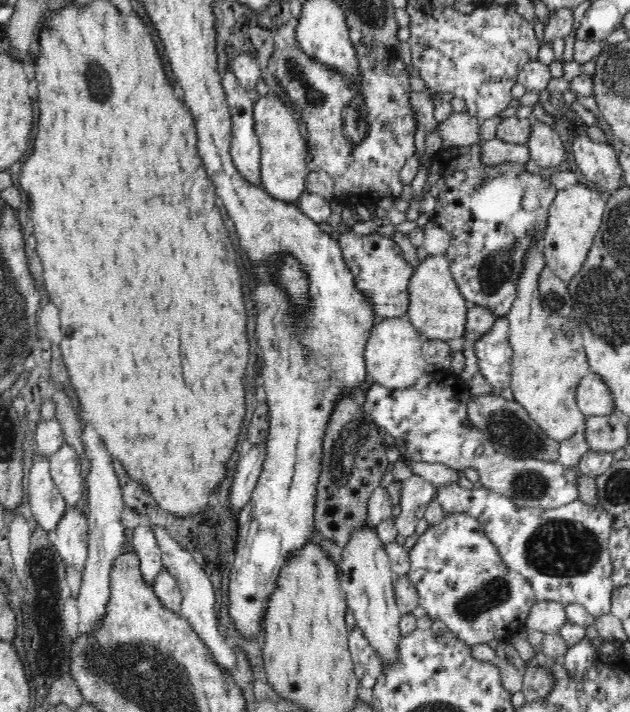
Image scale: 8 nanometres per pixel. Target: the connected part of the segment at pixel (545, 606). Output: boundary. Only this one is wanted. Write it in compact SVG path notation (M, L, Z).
M538 601L530 610L526 628L546 633L548 630L559 630L566 621L565 607L560 602Z

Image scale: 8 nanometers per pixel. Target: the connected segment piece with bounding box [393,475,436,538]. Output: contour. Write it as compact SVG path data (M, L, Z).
M413 475L404 481L399 504L402 512L393 520L398 535L405 538L412 536L419 520L425 515L428 504L435 498L436 487L424 478Z

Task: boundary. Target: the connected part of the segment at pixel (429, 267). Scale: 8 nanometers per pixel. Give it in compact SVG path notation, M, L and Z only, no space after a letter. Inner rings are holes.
M428 255L410 276L408 284L410 306L406 318L416 327L423 338L448 341L465 336L468 306L455 278L450 271L448 259L444 255Z

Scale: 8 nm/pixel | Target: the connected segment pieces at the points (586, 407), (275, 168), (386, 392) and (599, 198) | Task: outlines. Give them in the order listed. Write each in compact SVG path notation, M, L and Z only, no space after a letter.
M592 370L579 382L576 402L586 417L608 416L614 412L614 397L610 387Z
M270 92L268 96L261 97L255 102L254 121L261 150L260 186L279 201L296 203L305 191L306 179L310 173L307 165L308 147L300 136L298 120L294 118L289 107Z
M445 368L432 373L424 373L410 388L387 389L374 383L365 394L363 409L380 429L384 428L394 436L395 454L411 462L440 463L459 472L465 468L478 471L479 481L484 489L500 494L510 500L516 509L560 509L579 499L577 485L566 480L565 467L556 461L542 461L536 458L516 459L496 450L474 423L468 418L468 402L472 395L467 383L454 372Z
M582 183L557 189L549 206L548 224L541 242L545 266L563 281L568 282L582 269L593 238L602 224L606 203L606 195Z

